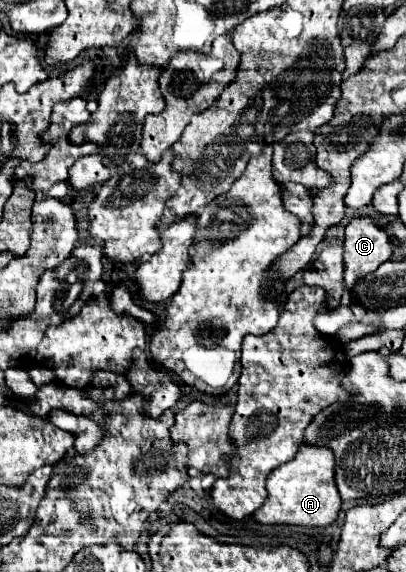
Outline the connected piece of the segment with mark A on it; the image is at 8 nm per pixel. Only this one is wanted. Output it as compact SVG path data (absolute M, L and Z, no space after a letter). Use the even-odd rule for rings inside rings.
M302 445L296 457L280 467L276 467L266 479L268 499L254 513L258 523L288 523L288 525L308 525L308 527L326 527L336 521L342 497L336 489L334 473L334 451L330 447Z

